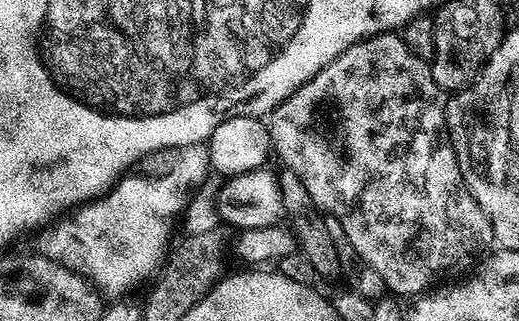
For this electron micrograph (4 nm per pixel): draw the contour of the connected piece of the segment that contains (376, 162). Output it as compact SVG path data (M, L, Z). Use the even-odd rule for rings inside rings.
M389 32L375 34L372 38L364 38L350 48L346 48L346 52L342 52L333 62L322 67L312 79L302 84L302 88L295 90L270 115L270 139L275 155L277 152L284 161L283 165L302 180L317 210L336 218L338 224L342 224L342 232L346 232L346 240L350 240L353 255L370 268L374 268L374 272L382 276L385 287L396 296L401 296L400 294L419 296L449 280L456 280L467 275L494 246L490 220L486 212L482 212L478 200L474 200L474 196L468 191L460 171L452 140L448 136L448 122L444 119L445 105L445 91L441 90L434 80L431 65L416 55L415 50L409 46L403 36L396 32Z

